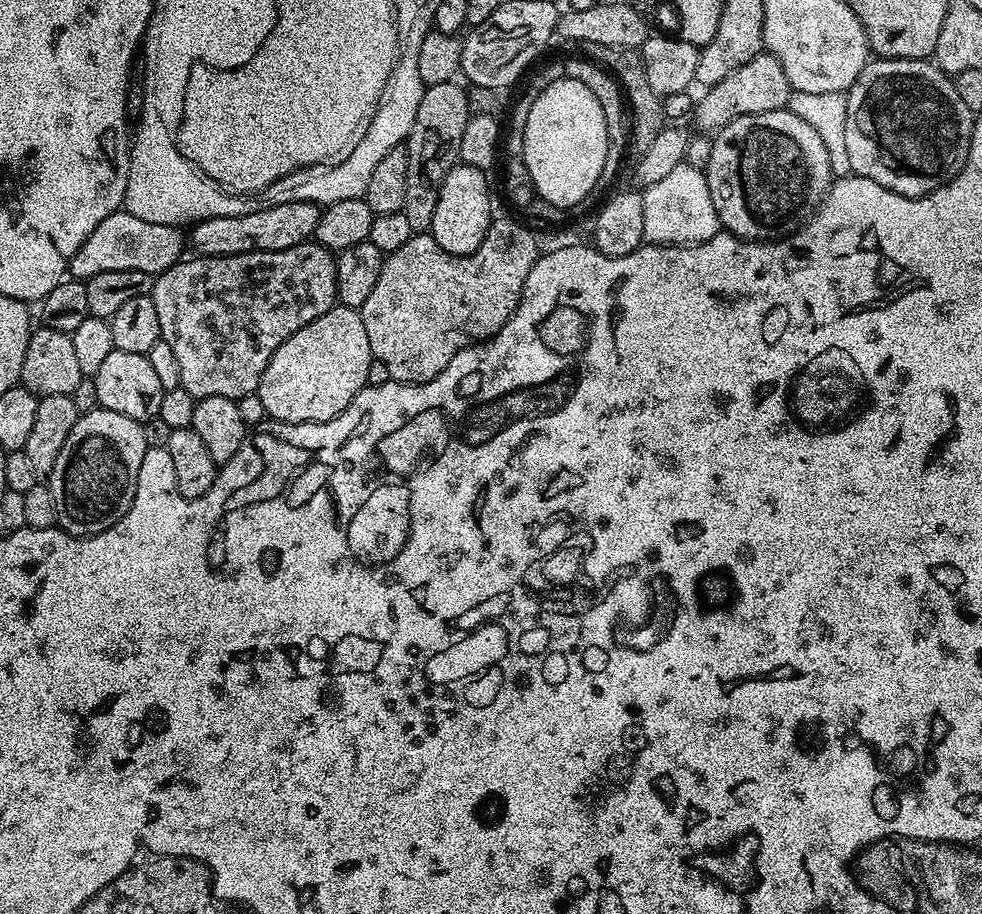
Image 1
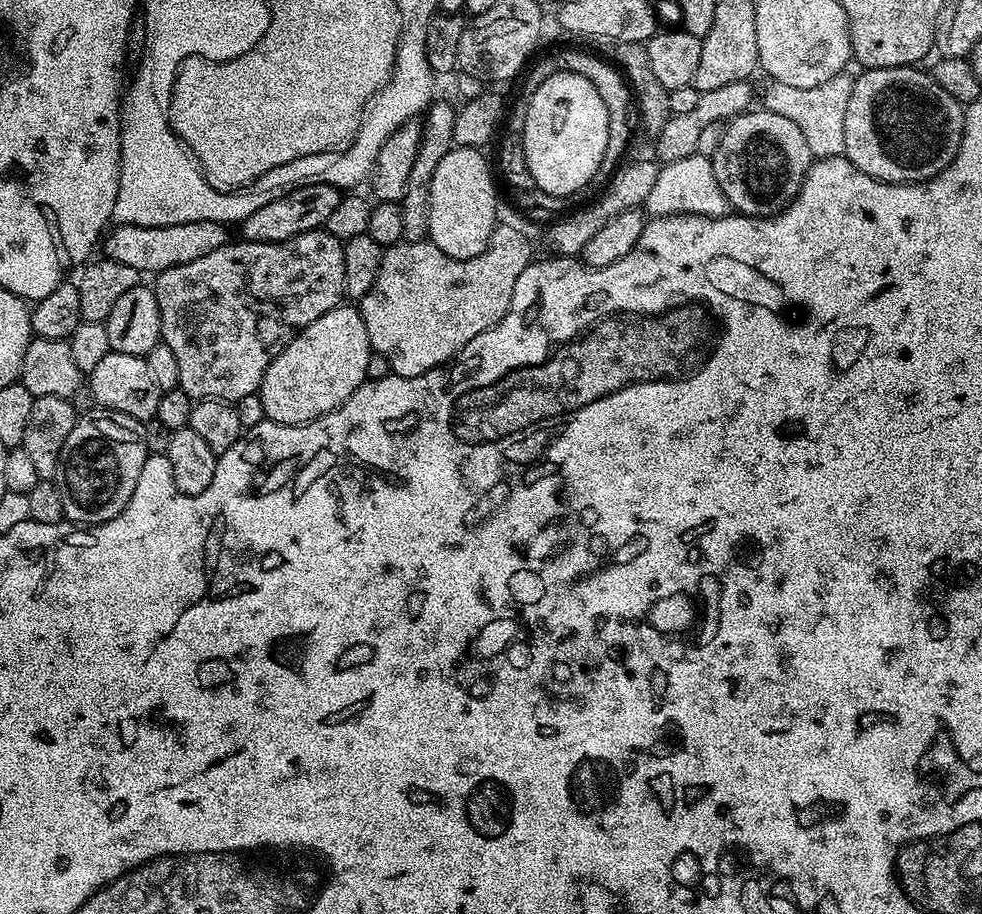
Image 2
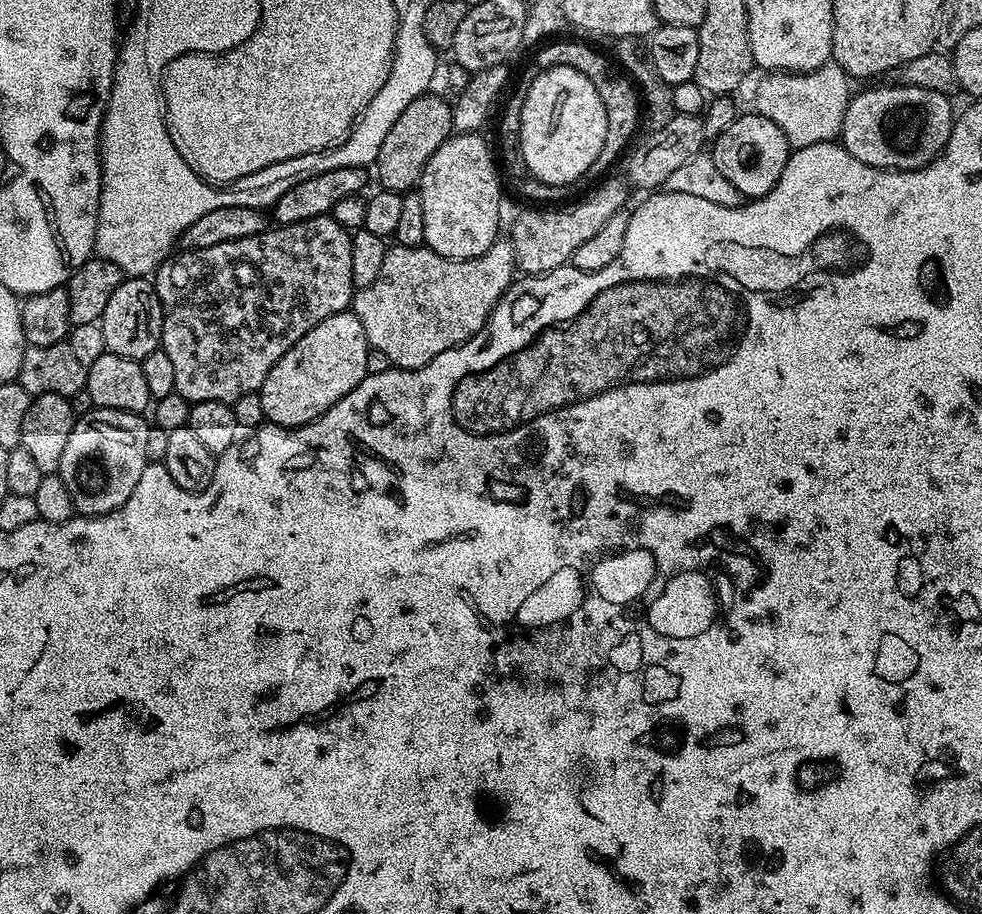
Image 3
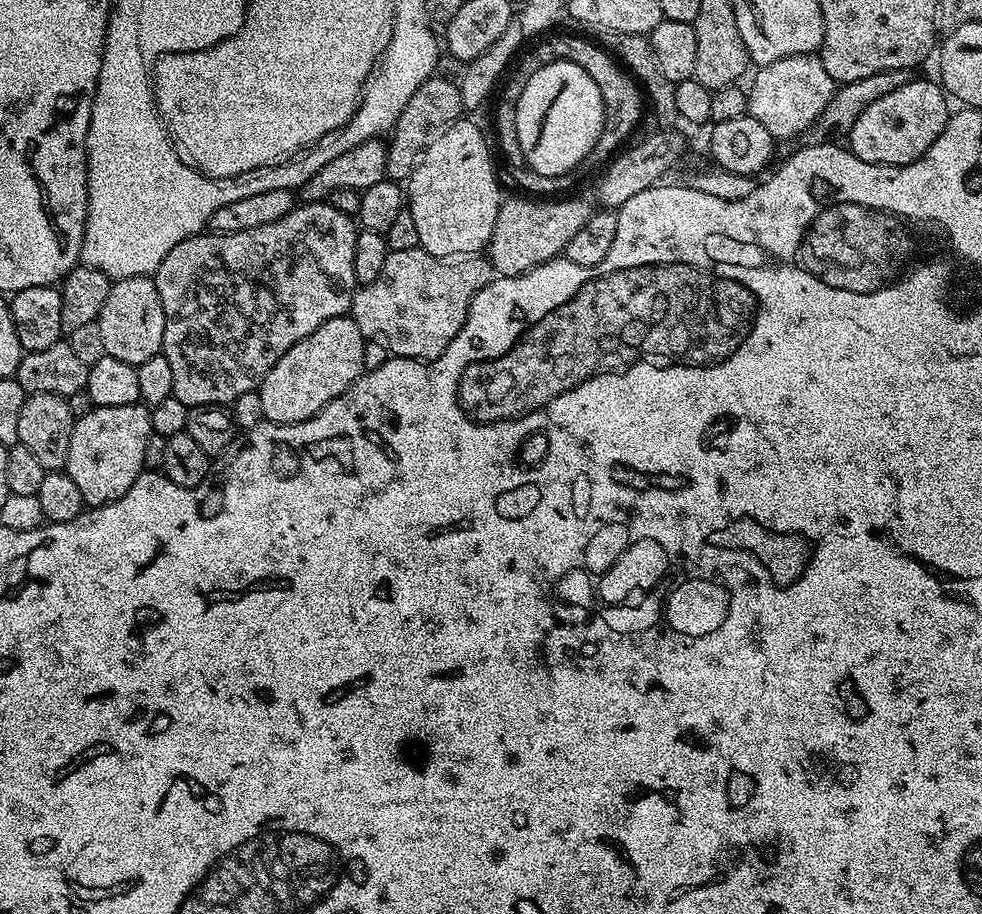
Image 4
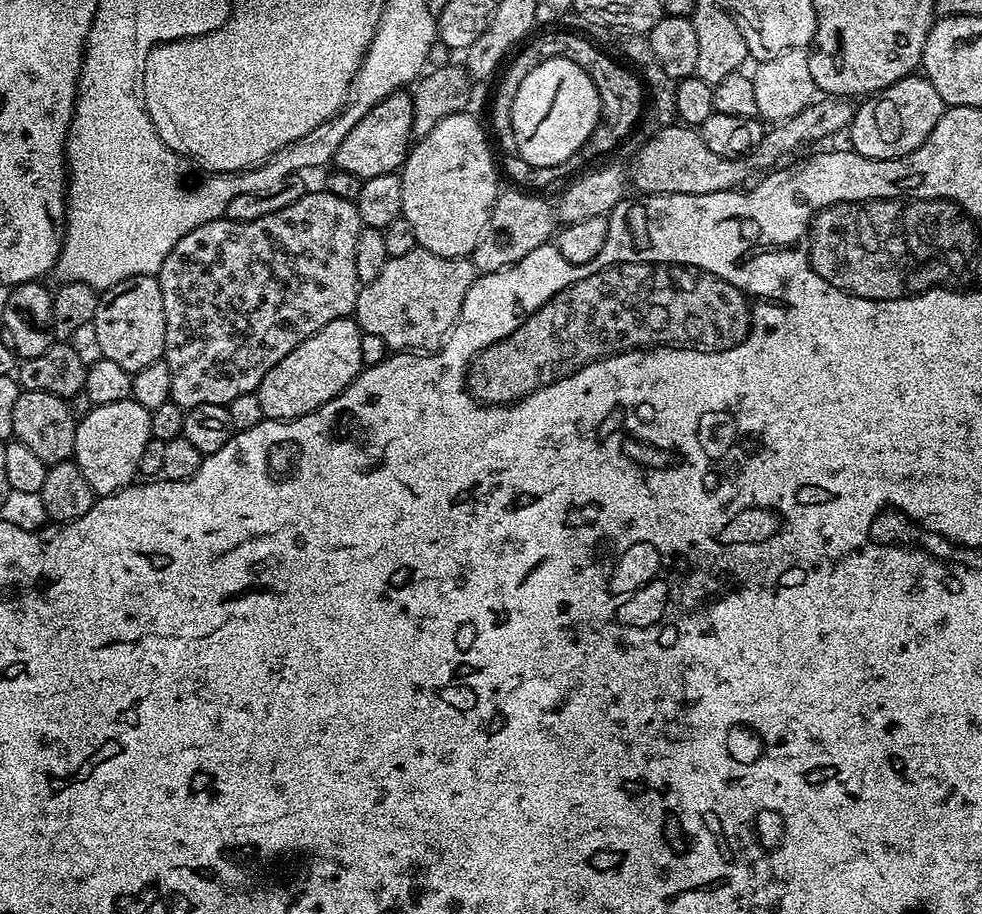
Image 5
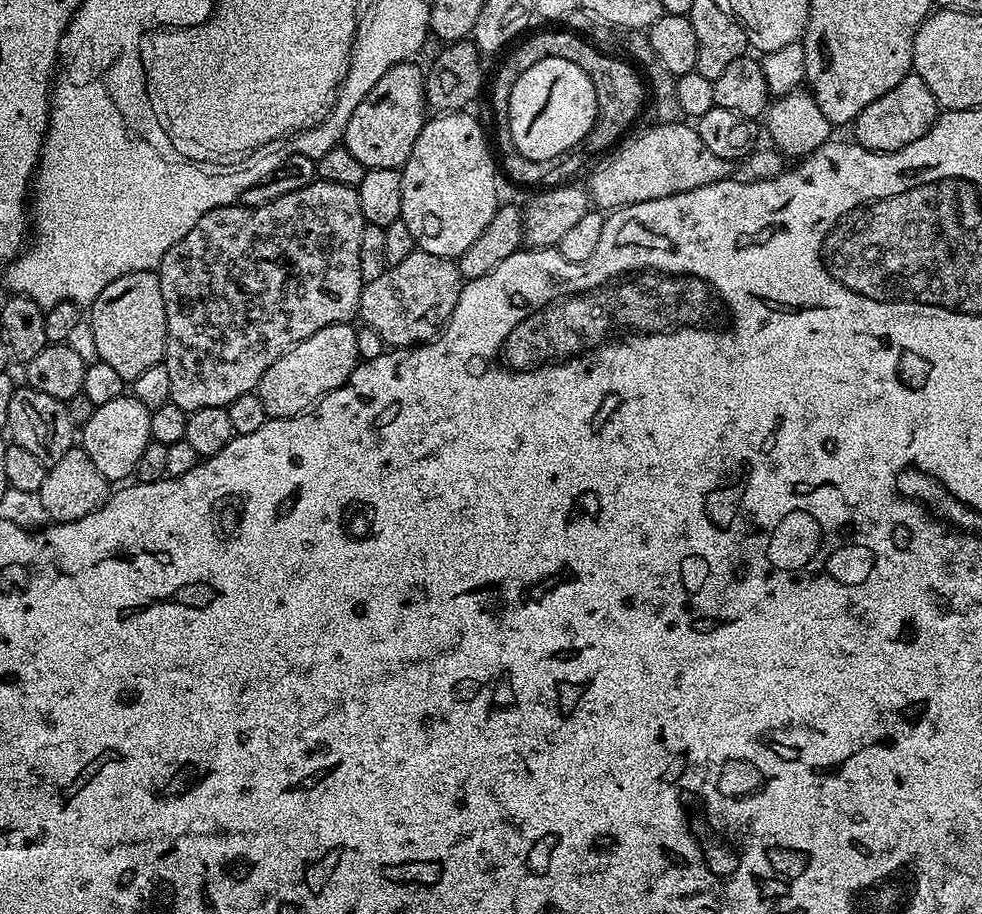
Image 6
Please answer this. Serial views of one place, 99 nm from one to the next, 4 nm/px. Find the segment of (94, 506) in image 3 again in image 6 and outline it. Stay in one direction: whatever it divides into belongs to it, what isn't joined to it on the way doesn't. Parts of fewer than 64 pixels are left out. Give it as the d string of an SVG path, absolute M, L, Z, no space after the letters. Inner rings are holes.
M131 394L114 398L114 402L96 405L94 414L90 414L90 422L82 426L84 432L82 447L90 462L98 466L98 470L108 481L116 482L124 479L127 481L135 473L138 458L142 458L142 450L146 450L148 441L152 439L151 417L152 413L148 408L142 406L142 402L138 402L138 398L134 398Z

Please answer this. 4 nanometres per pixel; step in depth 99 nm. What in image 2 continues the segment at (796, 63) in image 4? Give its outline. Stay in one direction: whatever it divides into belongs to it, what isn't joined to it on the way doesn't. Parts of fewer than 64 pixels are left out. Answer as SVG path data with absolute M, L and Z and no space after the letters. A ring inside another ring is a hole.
M840 73L819 86L796 87L785 83L771 83L765 96L763 107L774 114L789 118L806 138L815 159L843 155L845 150L845 118L849 106L850 94L853 93L853 77Z

